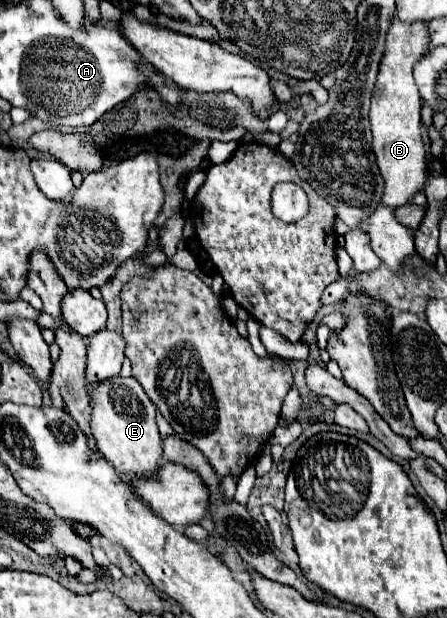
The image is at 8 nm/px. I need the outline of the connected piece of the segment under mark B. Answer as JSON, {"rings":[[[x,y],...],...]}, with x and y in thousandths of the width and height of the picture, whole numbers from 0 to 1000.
{"rings":[[[890,26],[877,29],[877,42],[864,55],[859,94],[850,97],[846,126],[832,146],[832,239],[841,249],[846,272],[859,285],[864,304],[855,317],[855,330],[872,337],[890,337],[899,330],[922,327],[926,314],[953,298],[953,256],[940,210],[940,152],[931,146],[931,133],[922,126],[926,104],[940,100],[949,87],[957,87],[957,39],[953,36],[895,36]]]}

